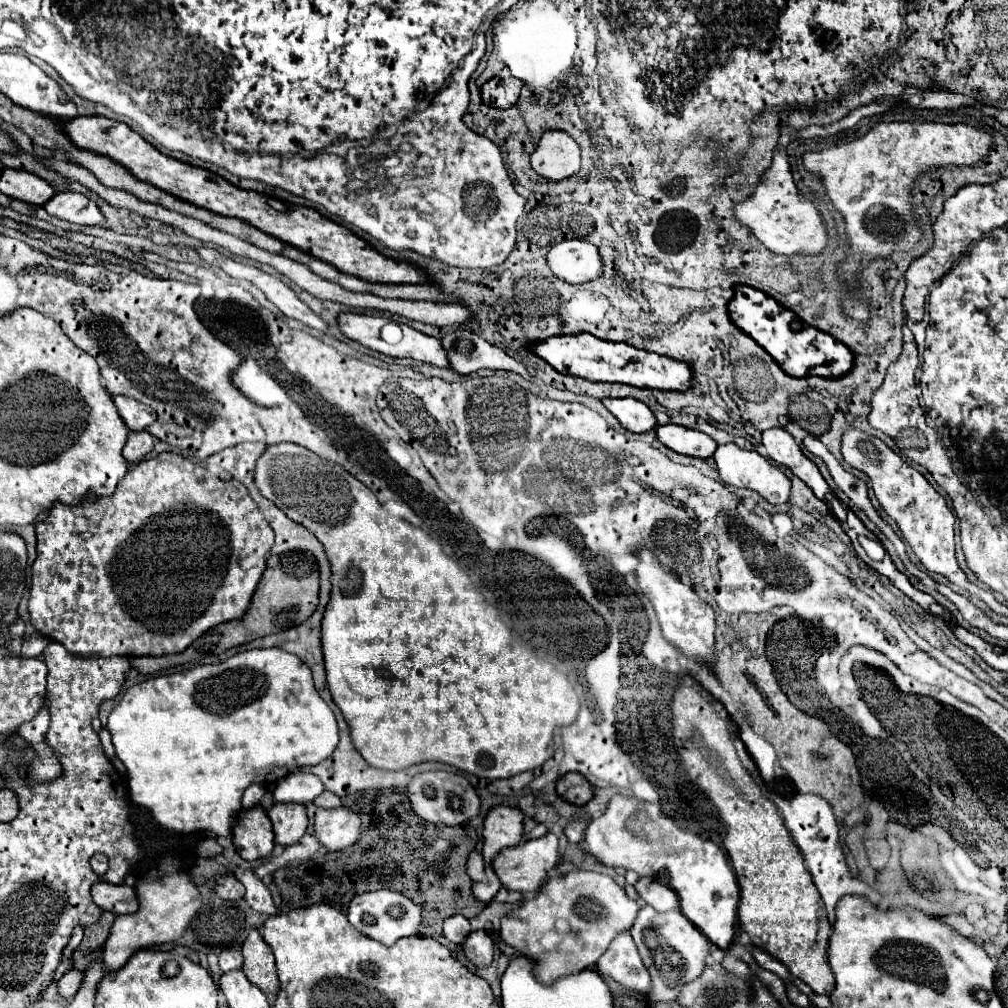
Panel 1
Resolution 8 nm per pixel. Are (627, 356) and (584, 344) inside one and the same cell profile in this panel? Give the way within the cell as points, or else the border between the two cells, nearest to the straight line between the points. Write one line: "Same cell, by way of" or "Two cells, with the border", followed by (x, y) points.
Same cell, by way of (623, 353)

